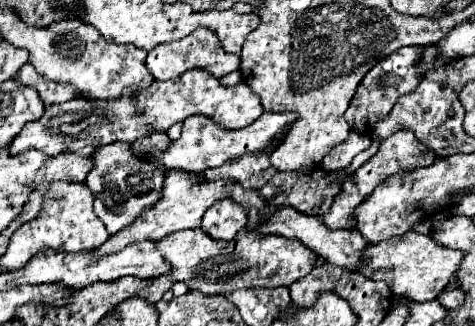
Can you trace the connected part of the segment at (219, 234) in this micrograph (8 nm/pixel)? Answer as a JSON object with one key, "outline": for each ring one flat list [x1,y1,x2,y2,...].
{"outline":[[226,197,206,209,200,229,208,233,212,239,228,241,244,227,246,227,246,211]]}

